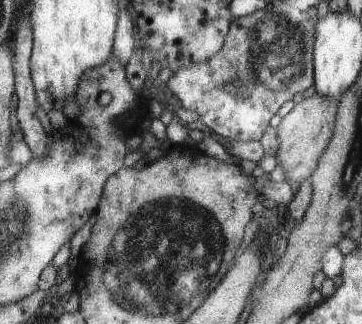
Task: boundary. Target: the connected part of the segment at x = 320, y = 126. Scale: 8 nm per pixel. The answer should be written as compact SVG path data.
M318 93L295 104L293 109L282 118L277 126L278 151L276 151L276 161L285 171L287 181L298 181L299 183L308 180L317 169L329 141L333 139L333 131L336 128L337 111L339 101L334 99L324 99Z

